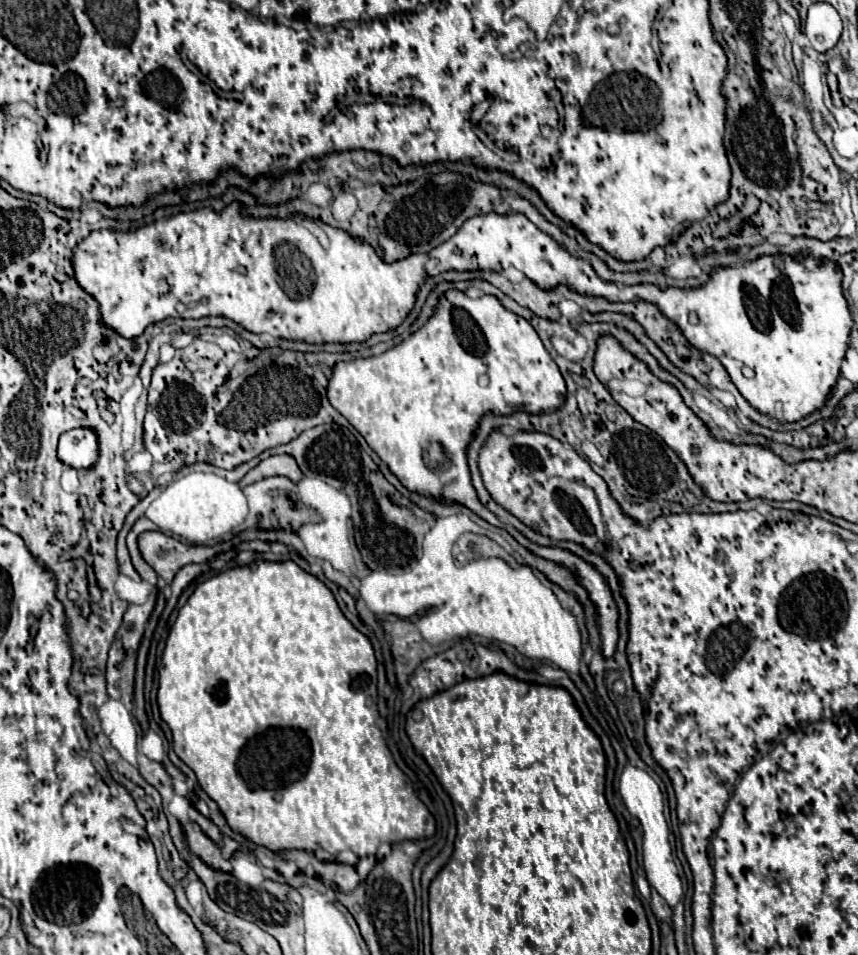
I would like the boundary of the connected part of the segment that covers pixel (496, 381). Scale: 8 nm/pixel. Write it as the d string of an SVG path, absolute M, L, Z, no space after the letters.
M448 289L440 295L436 313L396 347L382 355L336 363L326 391L330 405L350 421L410 491L458 501L488 523L510 531L532 553L570 567L598 607L602 653L604 657L614 655L620 635L618 607L602 573L572 551L536 545L512 525L500 523L490 509L482 507L466 465L468 441L486 411L542 413L558 409L566 399L566 383L558 365L526 319L508 311L494 295L472 299L464 291Z

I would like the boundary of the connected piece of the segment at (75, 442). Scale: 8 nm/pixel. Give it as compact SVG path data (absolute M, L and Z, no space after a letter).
M72 429L60 437L58 459L74 469L90 467L98 459L98 437L90 429Z

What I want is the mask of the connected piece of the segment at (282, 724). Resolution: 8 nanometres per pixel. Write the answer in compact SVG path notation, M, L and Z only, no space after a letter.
M254 561L244 567L234 567L208 581L200 583L190 595L186 605L178 611L178 619L170 629L166 649L162 655L158 707L162 719L168 723L174 737L176 755L196 773L202 789L220 805L228 825L264 845L272 851L278 849L306 849L330 851L338 855L344 849L354 851L358 857L374 855L380 843L396 843L402 839L426 839L435 833L436 823L428 807L418 799L408 777L398 769L378 725L376 709L376 657L372 643L362 635L340 611L332 591L314 575L300 569L294 561Z

